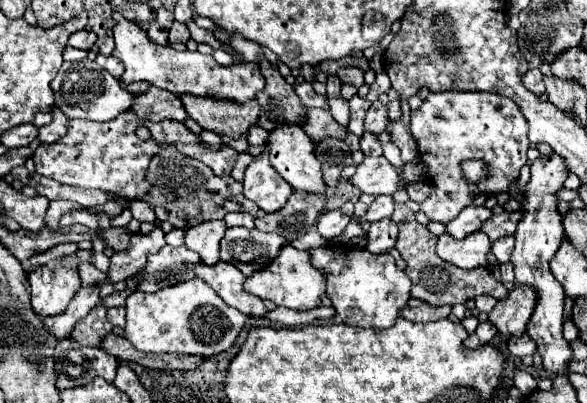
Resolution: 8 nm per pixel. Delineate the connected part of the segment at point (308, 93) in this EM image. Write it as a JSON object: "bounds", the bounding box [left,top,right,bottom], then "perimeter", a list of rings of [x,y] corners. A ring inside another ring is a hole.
{"bounds":[294,81,328,109],"perimeter":[[[300,81],[294,85],[294,93],[300,97],[300,101],[304,103],[304,107],[320,107],[320,109],[328,109],[328,99],[314,93],[312,85],[308,81]]]}

